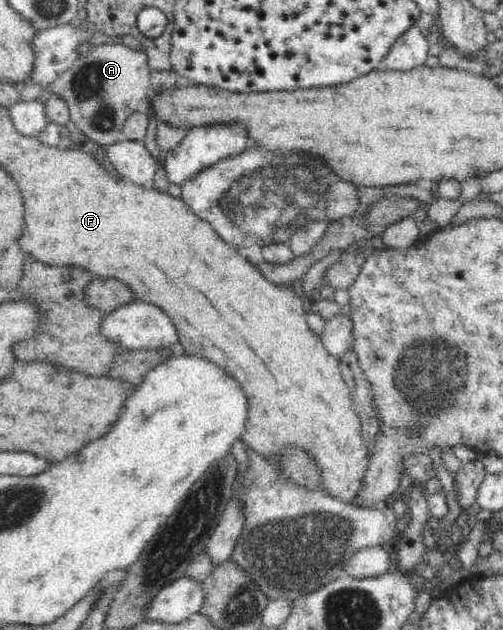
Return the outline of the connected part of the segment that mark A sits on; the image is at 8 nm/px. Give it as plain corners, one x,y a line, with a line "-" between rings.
108,43
94,46
84,57
80,56
70,69
50,87
51,95
58,95
70,110
70,121
73,121
88,139
103,145
105,148
120,141
123,127
129,115
151,95
150,66
148,54
121,43

